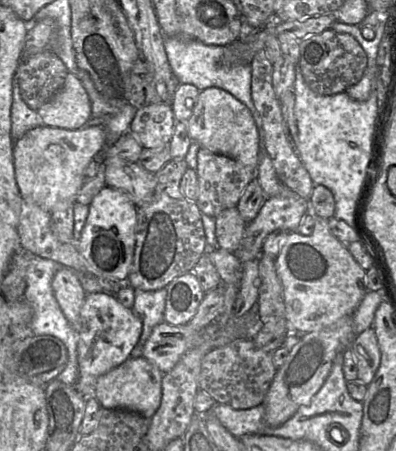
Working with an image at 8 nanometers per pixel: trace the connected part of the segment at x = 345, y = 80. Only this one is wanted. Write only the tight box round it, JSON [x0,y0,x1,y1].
[299,29,368,95]

